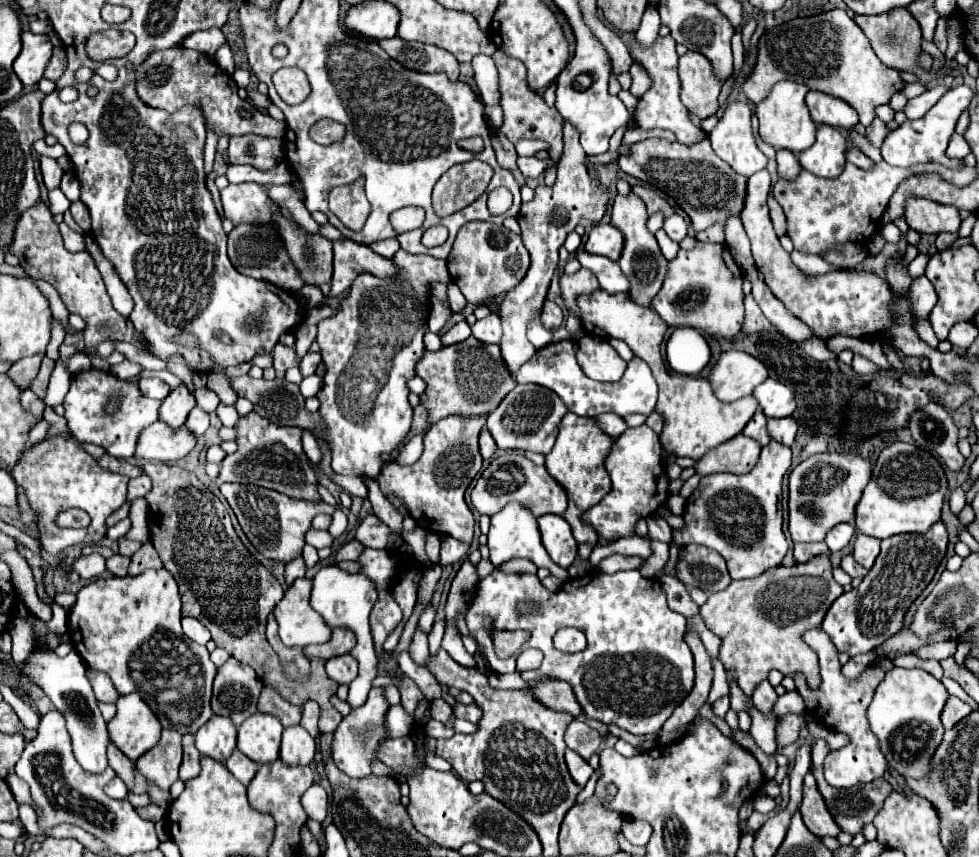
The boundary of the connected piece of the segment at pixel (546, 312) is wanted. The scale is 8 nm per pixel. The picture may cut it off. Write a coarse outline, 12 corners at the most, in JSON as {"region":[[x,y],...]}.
{"region":[[554,301],[542,305],[542,323],[554,331],[564,321],[562,309]]}

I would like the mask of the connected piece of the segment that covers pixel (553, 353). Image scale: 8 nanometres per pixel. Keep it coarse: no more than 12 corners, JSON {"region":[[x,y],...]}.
{"region":[[576,341],[550,343],[518,383],[554,391],[572,413],[650,415],[658,385],[638,357],[616,383],[592,381]]}

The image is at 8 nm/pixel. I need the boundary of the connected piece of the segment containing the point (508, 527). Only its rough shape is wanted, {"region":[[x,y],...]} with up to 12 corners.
{"region":[[520,503],[492,515],[494,565],[514,557],[554,565],[544,553],[536,517]]}

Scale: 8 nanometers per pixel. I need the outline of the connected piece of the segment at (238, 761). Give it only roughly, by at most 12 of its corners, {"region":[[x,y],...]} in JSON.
{"region":[[238,749],[226,759],[228,771],[248,785],[258,763],[250,763]]}

